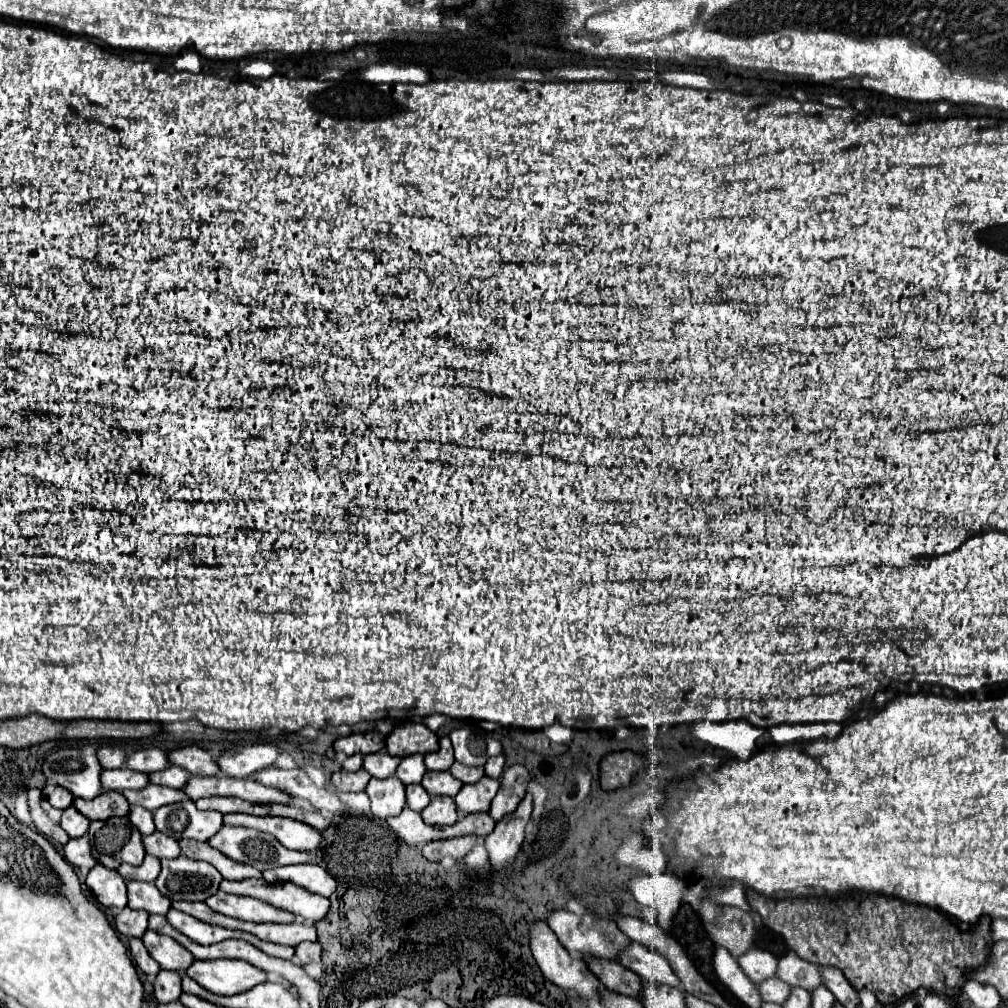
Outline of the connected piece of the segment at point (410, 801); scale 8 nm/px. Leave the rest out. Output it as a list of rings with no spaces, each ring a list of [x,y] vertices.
[[[409,784],[407,786],[407,806],[415,812],[421,812],[431,802],[431,796],[427,790],[423,790],[421,784]]]

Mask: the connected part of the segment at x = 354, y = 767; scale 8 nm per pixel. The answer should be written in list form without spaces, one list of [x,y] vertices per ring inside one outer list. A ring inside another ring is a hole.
[[[355,754],[355,756],[347,756],[343,760],[343,770],[347,772],[357,772],[363,768],[363,754]]]

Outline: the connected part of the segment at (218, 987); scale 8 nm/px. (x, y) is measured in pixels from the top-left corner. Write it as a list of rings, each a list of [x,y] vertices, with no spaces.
[[[215,960],[215,962],[193,962],[185,974],[213,994],[233,996],[251,990],[267,976],[243,960]]]

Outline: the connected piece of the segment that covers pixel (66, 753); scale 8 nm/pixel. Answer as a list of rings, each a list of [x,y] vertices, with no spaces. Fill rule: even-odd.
[[[75,748],[51,752],[43,762],[43,774],[77,798],[91,800],[101,794],[101,766],[93,754],[83,754]]]

